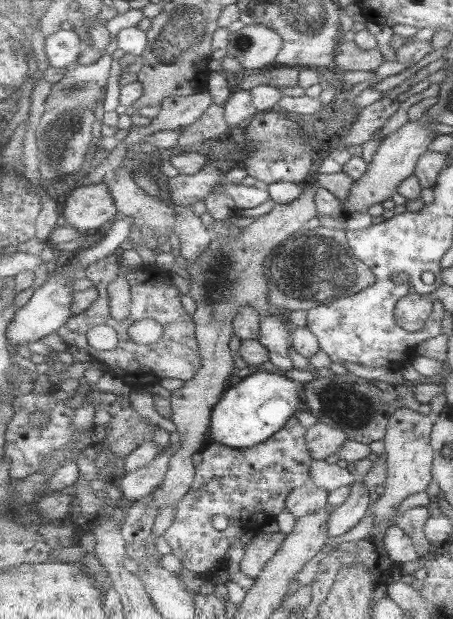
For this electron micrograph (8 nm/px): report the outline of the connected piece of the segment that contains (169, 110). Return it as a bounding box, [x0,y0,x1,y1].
[126,90,213,146]

